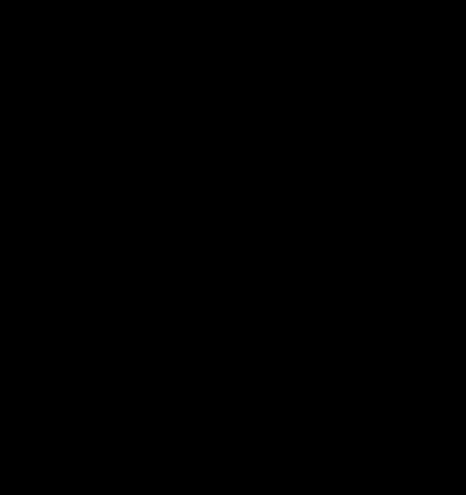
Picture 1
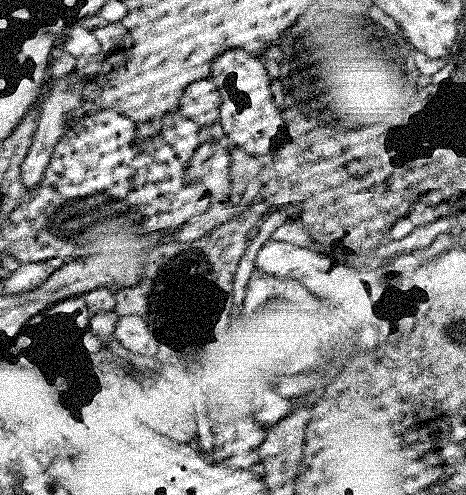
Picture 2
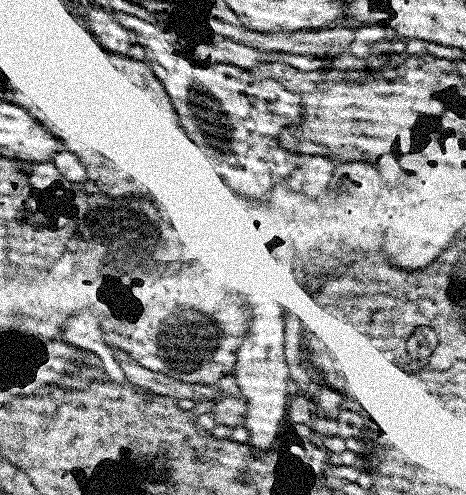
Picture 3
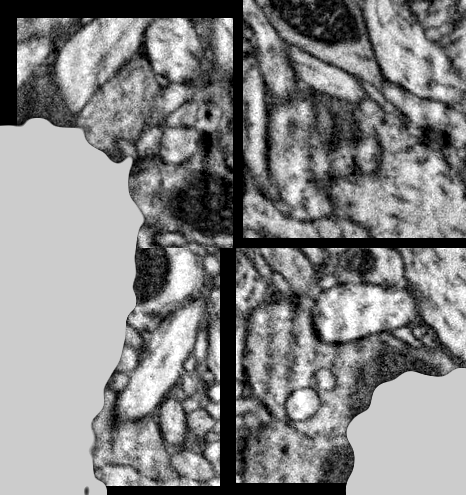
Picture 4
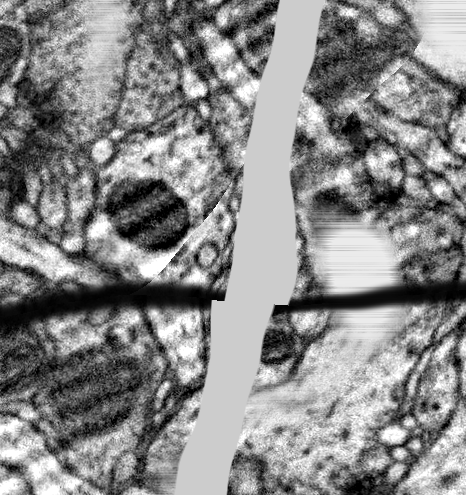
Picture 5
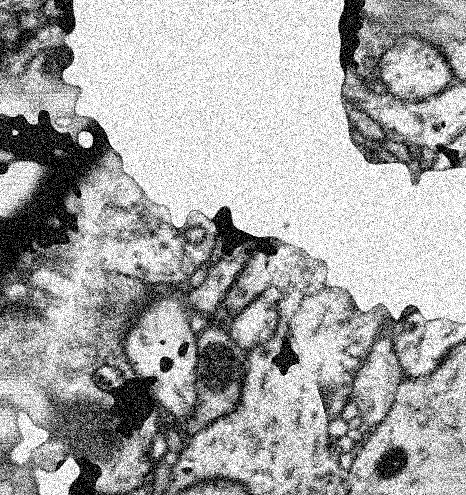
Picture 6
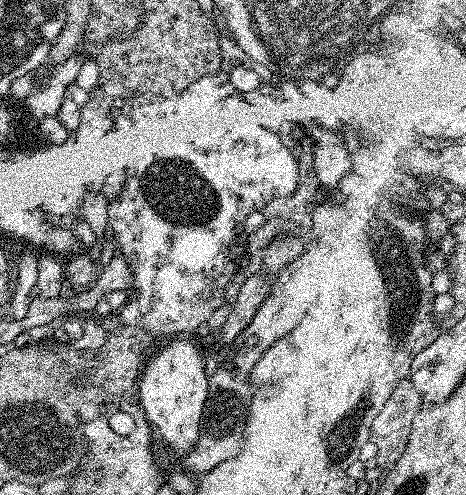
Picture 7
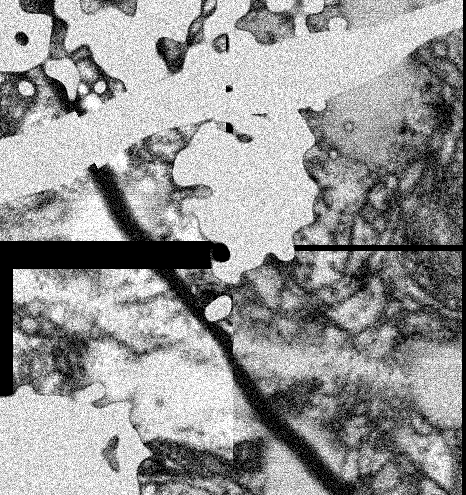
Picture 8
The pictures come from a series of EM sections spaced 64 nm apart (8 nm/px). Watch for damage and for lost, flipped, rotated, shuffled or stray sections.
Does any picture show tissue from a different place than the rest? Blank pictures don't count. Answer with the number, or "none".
none

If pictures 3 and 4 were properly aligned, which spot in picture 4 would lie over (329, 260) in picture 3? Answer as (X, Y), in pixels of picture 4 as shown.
(270, 286)

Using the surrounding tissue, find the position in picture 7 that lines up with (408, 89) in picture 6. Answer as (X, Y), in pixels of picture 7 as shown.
(434, 136)

